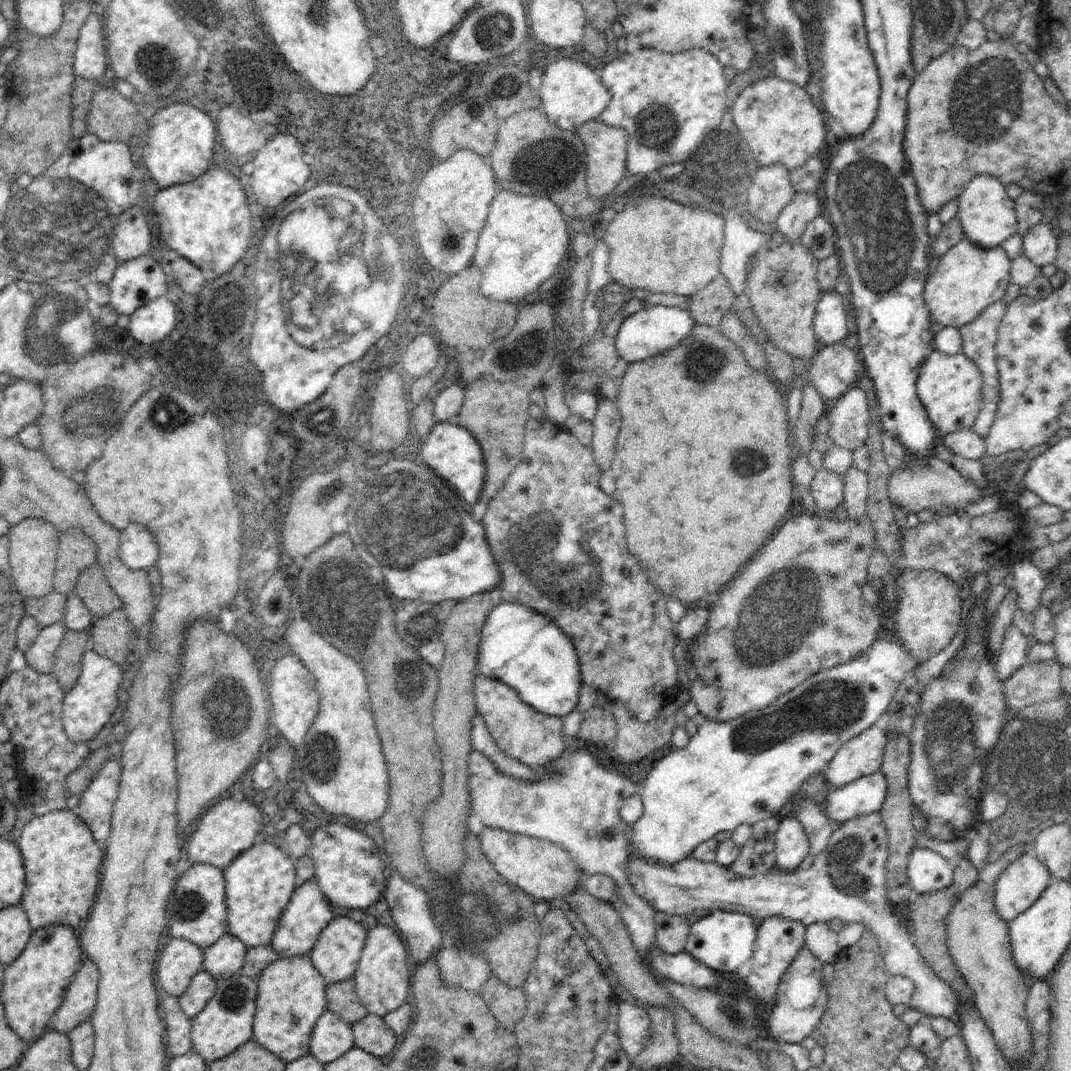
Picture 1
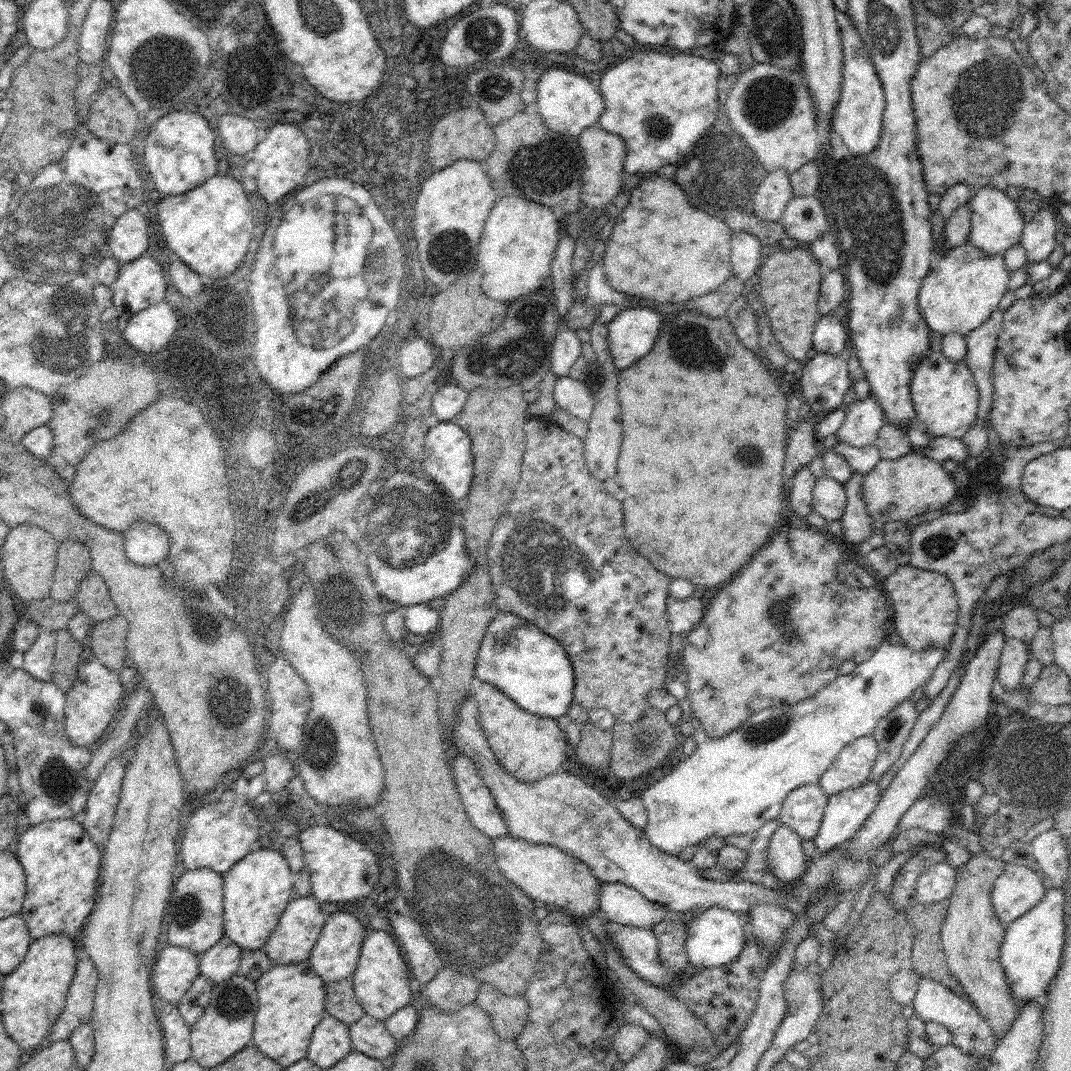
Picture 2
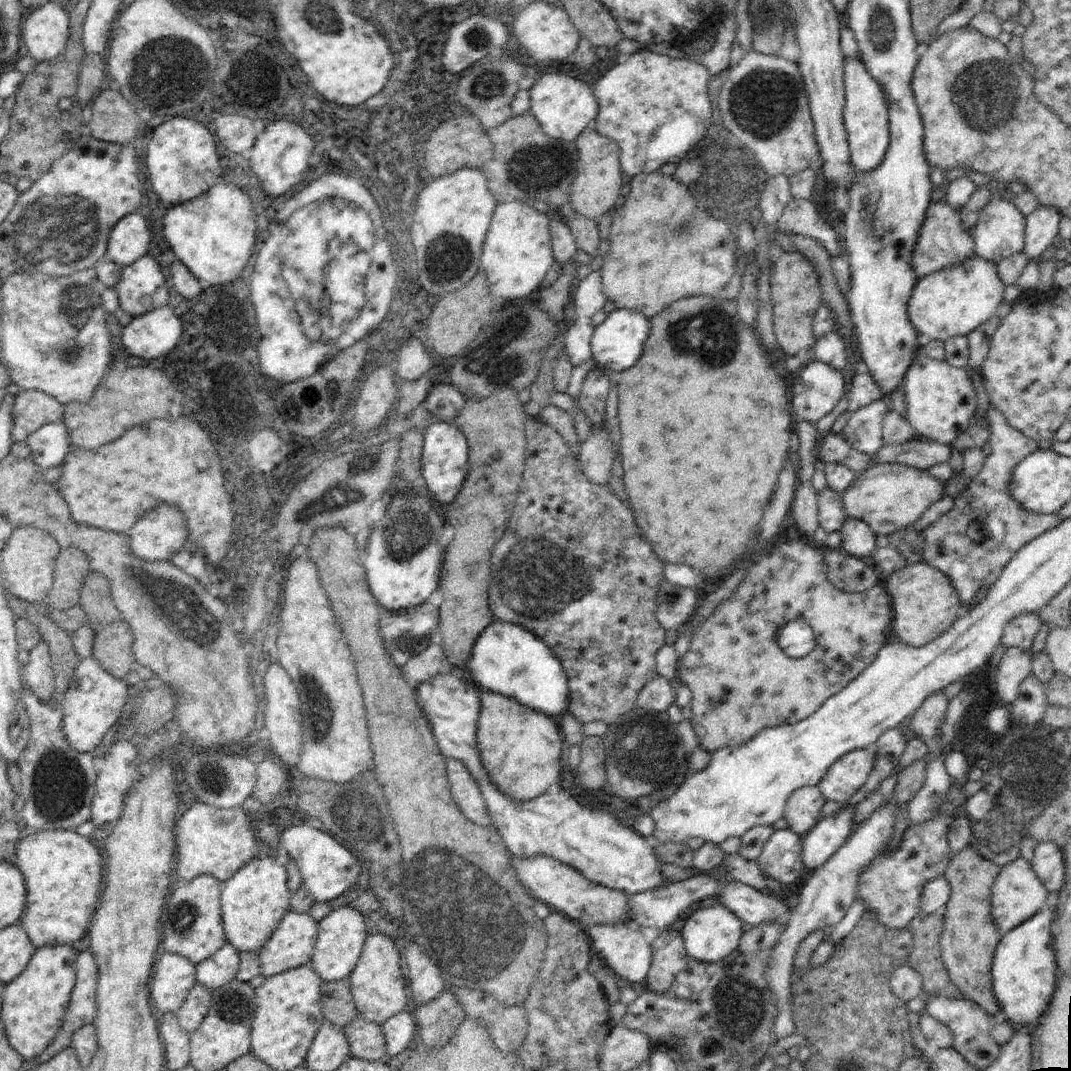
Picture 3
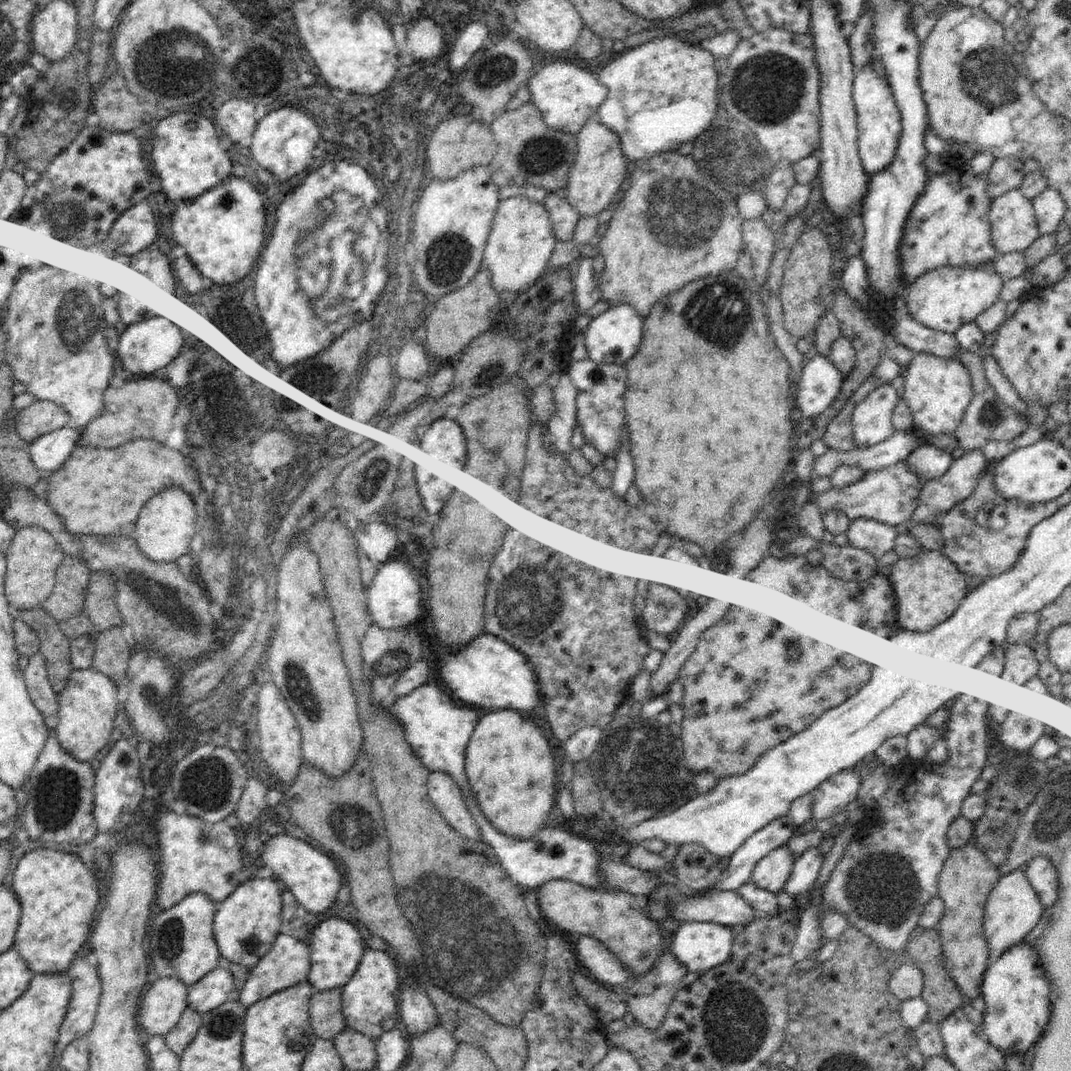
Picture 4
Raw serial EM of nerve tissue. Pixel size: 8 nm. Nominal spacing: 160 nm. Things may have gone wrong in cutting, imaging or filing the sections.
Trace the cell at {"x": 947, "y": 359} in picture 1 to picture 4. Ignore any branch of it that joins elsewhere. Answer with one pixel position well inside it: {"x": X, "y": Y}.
{"x": 939, "y": 391}

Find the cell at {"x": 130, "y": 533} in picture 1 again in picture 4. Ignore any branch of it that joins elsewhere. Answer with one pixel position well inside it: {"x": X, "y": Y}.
{"x": 167, "y": 524}

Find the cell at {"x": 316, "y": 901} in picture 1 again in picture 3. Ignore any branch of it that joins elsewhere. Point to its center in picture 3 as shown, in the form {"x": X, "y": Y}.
{"x": 293, "y": 945}

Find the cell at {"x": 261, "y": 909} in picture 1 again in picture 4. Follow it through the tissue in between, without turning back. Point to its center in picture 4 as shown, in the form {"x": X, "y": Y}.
{"x": 248, "y": 922}

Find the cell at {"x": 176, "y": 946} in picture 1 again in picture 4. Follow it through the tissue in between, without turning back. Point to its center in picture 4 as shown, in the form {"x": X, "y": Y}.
{"x": 162, "y": 1008}

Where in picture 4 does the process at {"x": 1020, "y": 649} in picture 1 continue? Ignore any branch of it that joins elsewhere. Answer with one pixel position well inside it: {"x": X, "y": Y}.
{"x": 1020, "y": 664}

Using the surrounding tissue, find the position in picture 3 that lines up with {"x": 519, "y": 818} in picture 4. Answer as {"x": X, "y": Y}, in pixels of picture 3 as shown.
{"x": 525, "y": 805}

